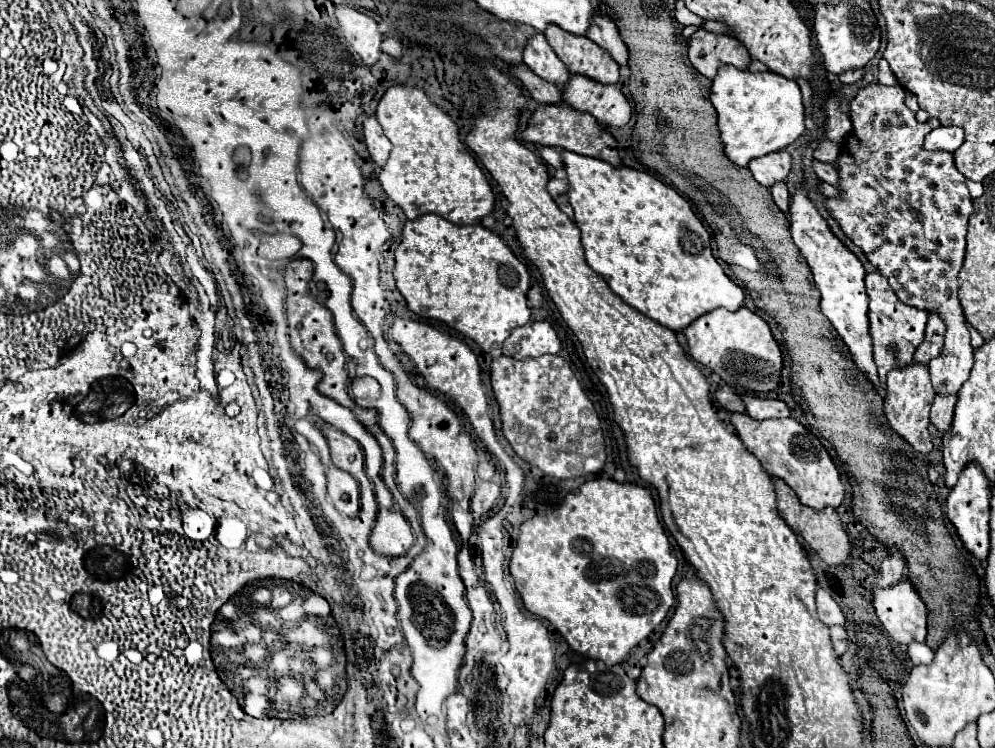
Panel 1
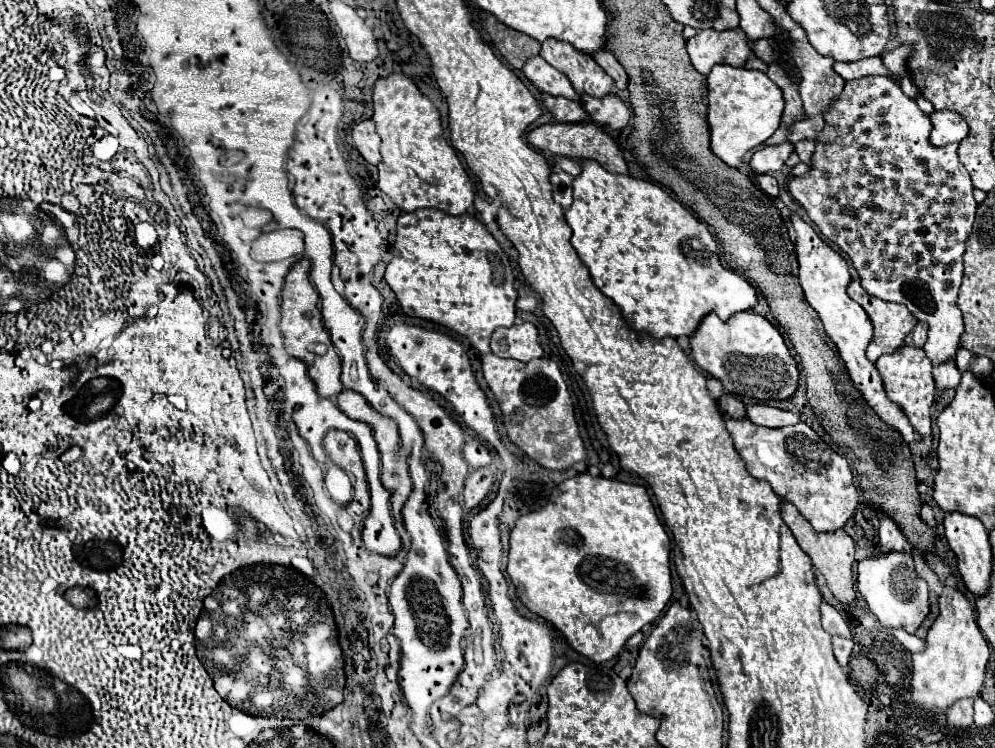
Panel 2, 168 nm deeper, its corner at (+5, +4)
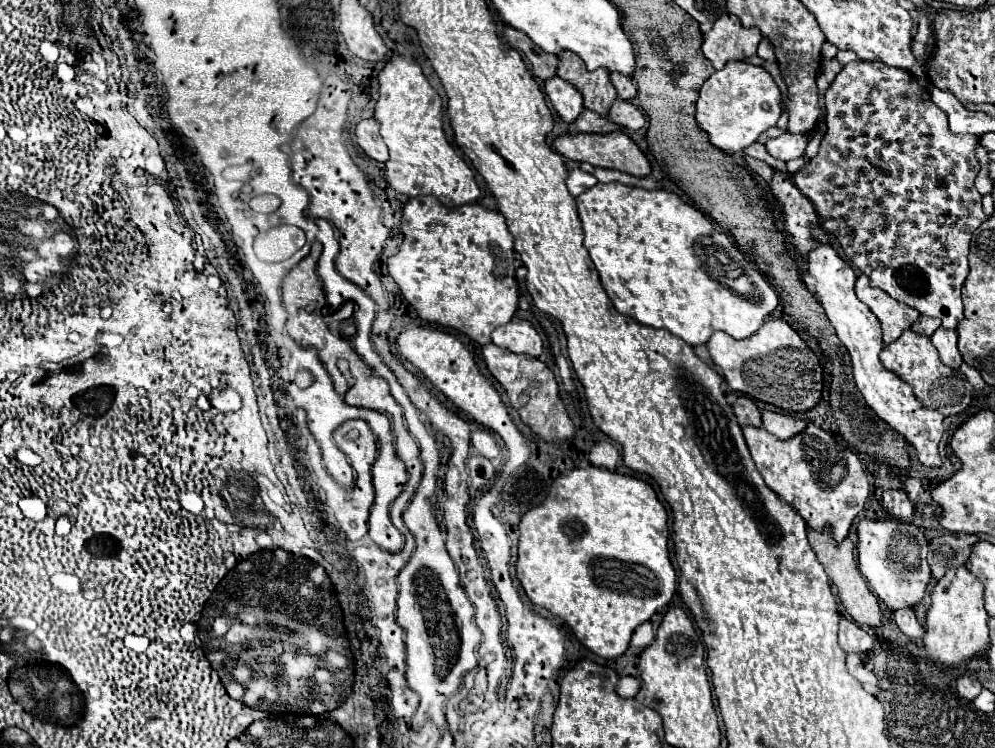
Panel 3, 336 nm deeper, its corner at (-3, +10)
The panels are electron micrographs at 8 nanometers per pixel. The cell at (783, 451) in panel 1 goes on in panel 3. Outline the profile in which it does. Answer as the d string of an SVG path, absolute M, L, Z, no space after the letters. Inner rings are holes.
M815 425L789 441L779 441L757 427L743 427L743 435L767 487L789 503L813 531L831 527L831 537L841 543L869 497L869 483L859 457Z

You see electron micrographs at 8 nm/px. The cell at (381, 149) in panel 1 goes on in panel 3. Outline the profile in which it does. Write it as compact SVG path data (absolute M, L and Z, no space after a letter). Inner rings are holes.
M365 119L357 125L357 143L365 151L367 157L385 163L389 159L387 147L379 135L379 123L375 119Z

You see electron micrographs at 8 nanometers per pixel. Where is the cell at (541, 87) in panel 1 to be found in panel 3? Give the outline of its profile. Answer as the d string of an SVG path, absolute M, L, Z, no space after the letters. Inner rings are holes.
M583 111L581 115L579 115L579 119L575 121L575 129L579 131L579 133L613 133L613 131L619 131L621 127L617 127L615 123L611 123L609 119L605 119L605 117L599 117L597 113L593 113L593 111Z

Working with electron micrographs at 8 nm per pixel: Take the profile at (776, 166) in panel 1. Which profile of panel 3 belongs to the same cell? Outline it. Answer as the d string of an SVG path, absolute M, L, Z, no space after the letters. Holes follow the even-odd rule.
M781 133L779 137L775 139L769 139L765 143L765 149L775 157L775 159L781 159L781 161L791 161L791 159L797 159L803 155L807 147L807 135L793 135L793 133Z

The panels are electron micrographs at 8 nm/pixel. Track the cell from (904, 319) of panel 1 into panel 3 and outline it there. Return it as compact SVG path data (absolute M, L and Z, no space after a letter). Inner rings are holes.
M861 275L857 279L855 293L879 319L879 323L883 327L883 343L885 345L897 341L899 335L905 329L909 329L913 325L913 321L917 319L917 315L919 315L913 307L889 297L885 291L873 289L865 275Z

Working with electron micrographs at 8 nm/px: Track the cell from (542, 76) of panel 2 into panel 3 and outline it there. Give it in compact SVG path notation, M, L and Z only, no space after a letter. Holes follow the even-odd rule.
M553 77L545 83L545 91L547 91L549 101L553 103L555 111L567 125L573 123L581 115L581 111L583 111L581 93L567 81L563 81L561 77Z

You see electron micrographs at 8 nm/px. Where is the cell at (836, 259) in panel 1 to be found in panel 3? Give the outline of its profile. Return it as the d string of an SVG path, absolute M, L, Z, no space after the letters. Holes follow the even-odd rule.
M821 245L809 253L809 263L807 263L807 273L817 281L817 297L819 303L823 305L831 325L837 331L837 337L841 343L847 347L851 355L851 365L853 365L853 377L857 383L857 389L865 397L867 405L881 417L885 423L889 423L897 433L901 433L907 443L911 443L917 451L919 461L925 467L941 467L941 455L939 455L939 441L945 431L945 417L937 409L923 407L923 403L917 401L913 395L909 383L905 383L899 375L893 371L885 369L879 361L879 351L883 349L881 341L881 325L879 319L869 311L865 303L861 303L855 295L855 273L849 263L845 263L837 251L831 245Z

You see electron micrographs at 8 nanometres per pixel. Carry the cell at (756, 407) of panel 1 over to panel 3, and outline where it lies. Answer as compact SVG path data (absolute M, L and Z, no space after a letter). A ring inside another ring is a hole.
M765 411L763 413L763 427L771 435L775 435L777 439L791 439L793 435L799 435L807 427L807 421L797 419L793 415L785 415L785 413Z

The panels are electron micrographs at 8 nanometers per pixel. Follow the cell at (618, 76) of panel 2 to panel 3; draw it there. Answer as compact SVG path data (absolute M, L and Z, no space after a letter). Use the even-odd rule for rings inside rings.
M611 73L611 83L613 87L617 89L617 97L619 99L625 99L625 101L631 101L637 97L637 85L633 83L633 79L625 77L625 75L619 75L619 73Z

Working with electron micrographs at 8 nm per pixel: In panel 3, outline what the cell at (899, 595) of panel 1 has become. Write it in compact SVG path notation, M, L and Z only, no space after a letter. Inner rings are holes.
M861 519L857 523L857 561L859 571L871 585L873 593L891 609L913 607L925 595L925 587L931 579L927 563L927 539L923 531L911 521L899 519Z

